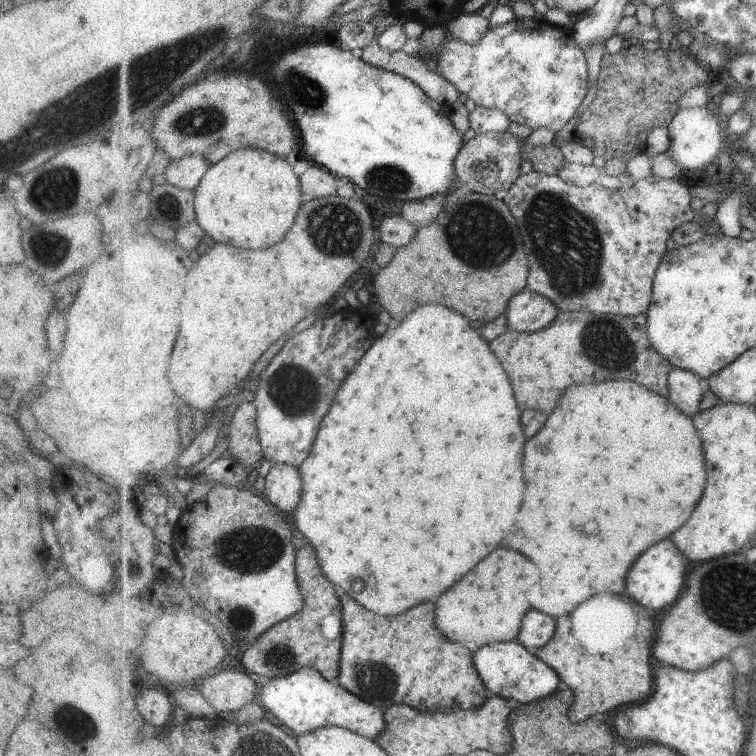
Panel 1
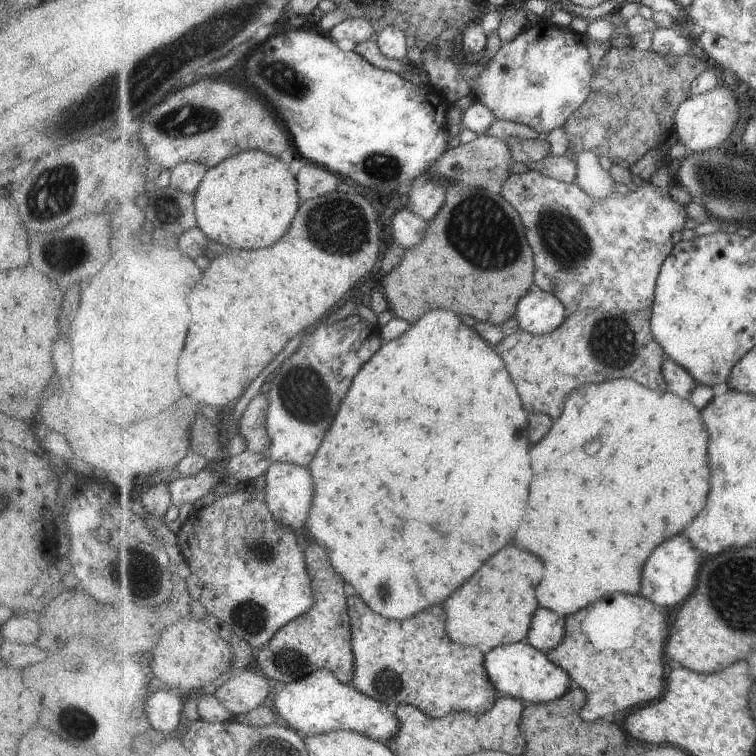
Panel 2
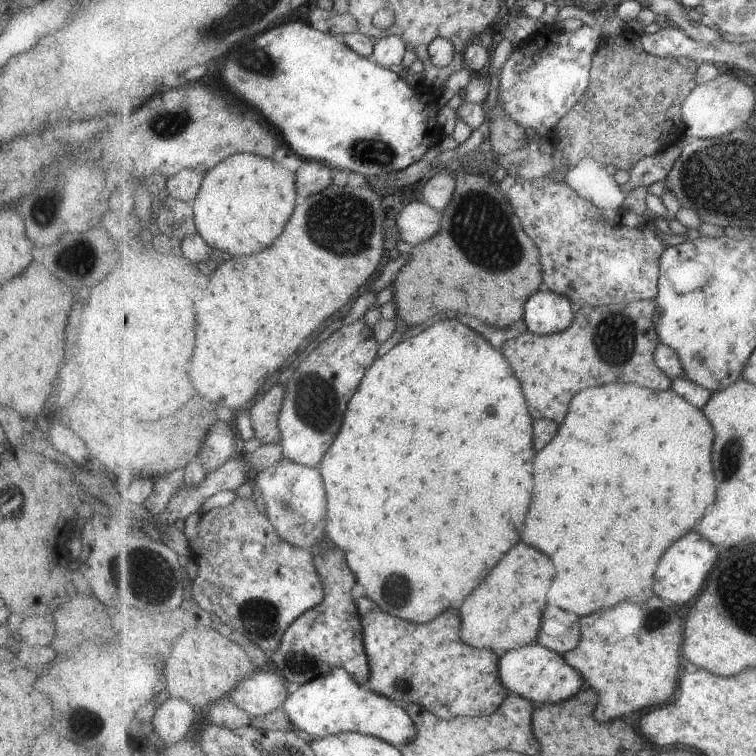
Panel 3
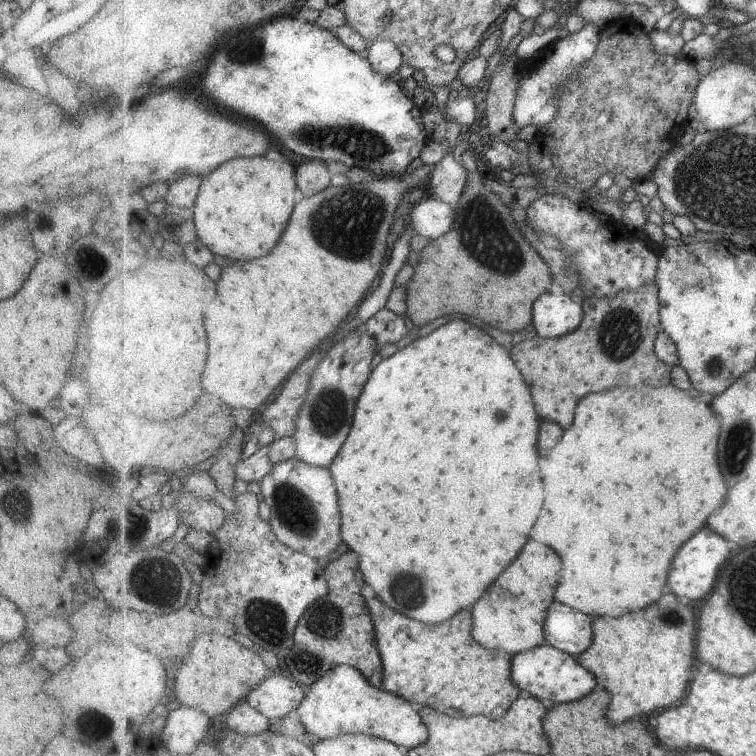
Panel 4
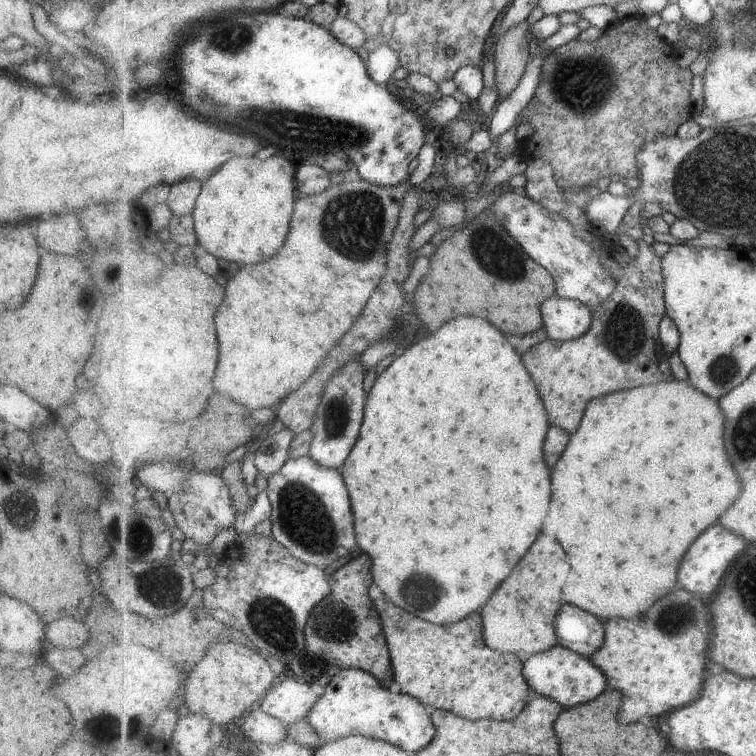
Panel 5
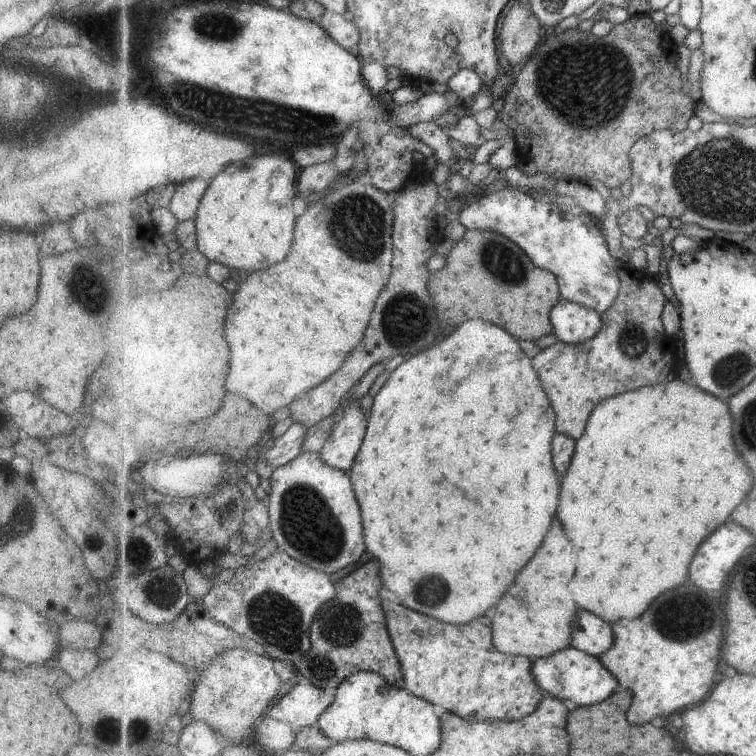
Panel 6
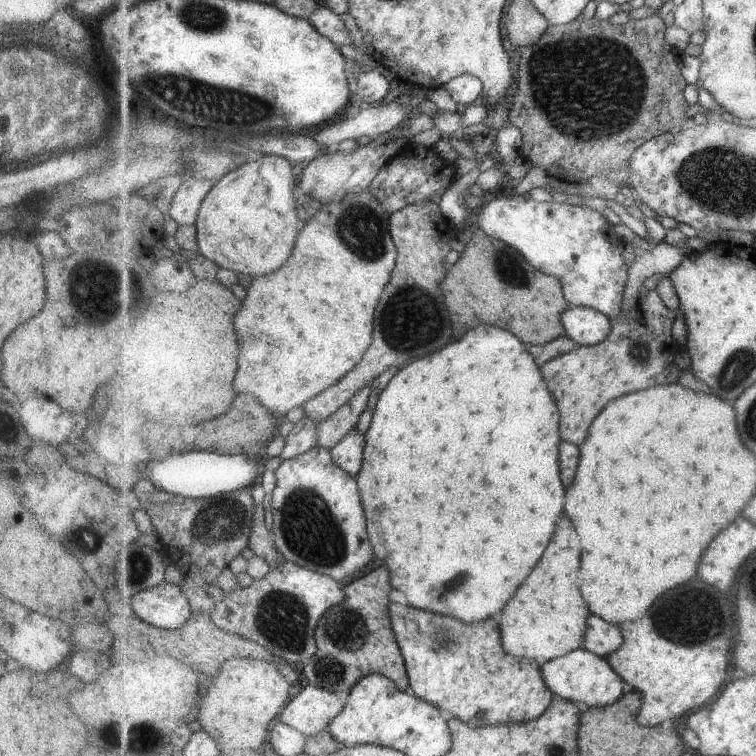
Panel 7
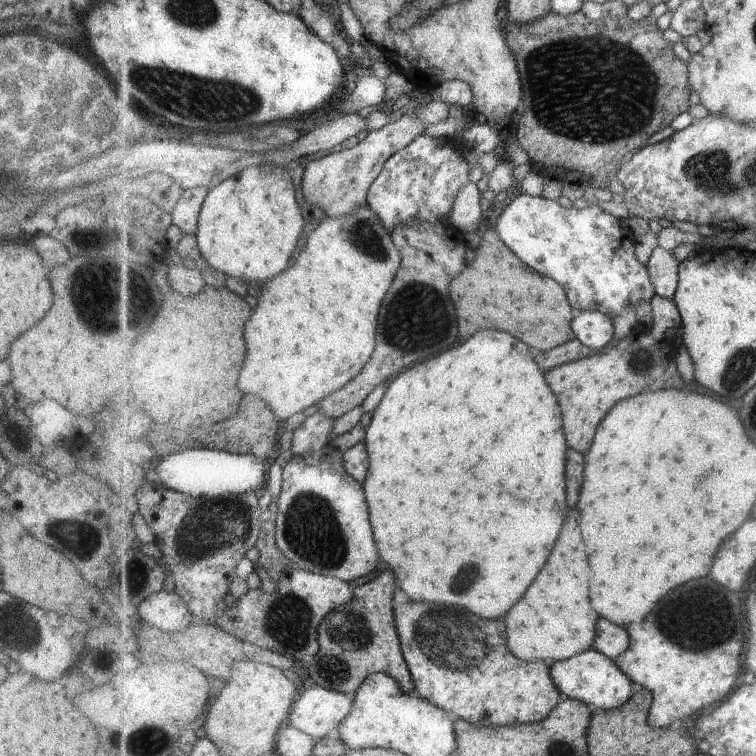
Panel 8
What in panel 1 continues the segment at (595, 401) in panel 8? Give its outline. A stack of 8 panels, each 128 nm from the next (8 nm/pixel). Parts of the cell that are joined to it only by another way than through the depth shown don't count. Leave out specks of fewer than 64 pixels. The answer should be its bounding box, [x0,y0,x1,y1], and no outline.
[491,311,675,414]

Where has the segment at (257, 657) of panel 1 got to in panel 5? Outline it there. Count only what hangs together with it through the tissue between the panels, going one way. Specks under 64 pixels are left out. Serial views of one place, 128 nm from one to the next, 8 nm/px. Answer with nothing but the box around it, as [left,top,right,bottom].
[293,554,395,687]

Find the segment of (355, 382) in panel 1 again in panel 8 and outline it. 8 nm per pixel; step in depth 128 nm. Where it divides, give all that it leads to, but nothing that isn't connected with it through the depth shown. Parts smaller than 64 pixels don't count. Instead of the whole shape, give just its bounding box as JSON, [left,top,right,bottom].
[363,330,569,619]

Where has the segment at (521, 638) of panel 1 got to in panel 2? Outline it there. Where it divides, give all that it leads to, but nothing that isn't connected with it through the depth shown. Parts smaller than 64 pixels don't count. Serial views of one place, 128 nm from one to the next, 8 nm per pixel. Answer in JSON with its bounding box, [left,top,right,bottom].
[526,608,567,653]

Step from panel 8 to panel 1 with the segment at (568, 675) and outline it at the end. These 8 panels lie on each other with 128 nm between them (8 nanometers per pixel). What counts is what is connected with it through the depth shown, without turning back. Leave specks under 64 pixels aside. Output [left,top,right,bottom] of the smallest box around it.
[474,640,562,705]

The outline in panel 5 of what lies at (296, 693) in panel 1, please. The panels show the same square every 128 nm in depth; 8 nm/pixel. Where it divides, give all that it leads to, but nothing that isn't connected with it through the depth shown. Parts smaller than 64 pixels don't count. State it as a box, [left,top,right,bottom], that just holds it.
[307,669,437,754]

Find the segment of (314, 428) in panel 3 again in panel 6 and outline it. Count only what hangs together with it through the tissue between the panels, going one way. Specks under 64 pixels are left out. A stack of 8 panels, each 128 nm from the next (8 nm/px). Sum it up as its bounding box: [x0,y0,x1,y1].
[321,398,368,471]

